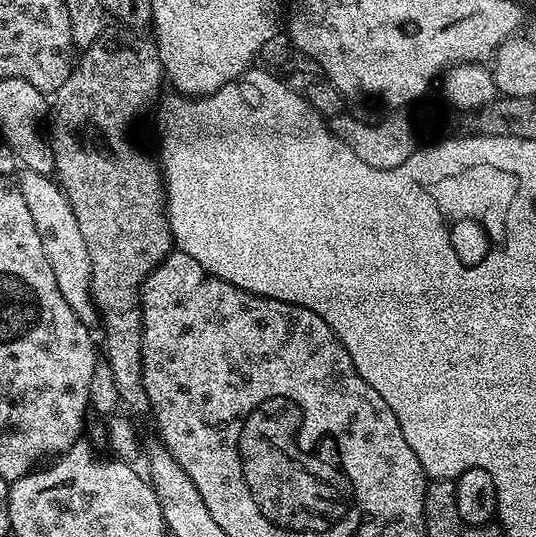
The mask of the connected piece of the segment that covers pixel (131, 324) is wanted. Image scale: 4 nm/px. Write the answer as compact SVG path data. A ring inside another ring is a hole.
M118 22L112 23L112 25L112 28L111 25L104 27L103 33L99 35L89 47L82 49L80 56L83 57L81 57L80 60L78 57L78 59L74 61L69 78L65 78L63 85L53 93L53 103L49 108L49 123L46 125L45 135L48 146L52 148L53 162L55 163L54 179L67 196L68 202L77 216L78 229L81 230L82 241L85 242L86 252L89 253L90 265L92 267L91 299L94 301L95 307L98 308L98 319L101 321L101 327L103 326L103 344L101 340L102 353L105 355L105 359L111 367L111 370L113 370L114 385L117 386L120 405L122 405L132 417L140 418L139 416L143 415L146 417L151 411L151 407L149 406L149 394L145 394L145 378L143 377L143 363L141 362L141 338L143 337L141 293L147 275L172 252L173 241L171 238L171 227L167 221L165 185L161 170L152 157L150 160L145 153L138 152L138 150L131 145L131 140L127 137L126 128L130 126L131 119L133 119L134 116L141 115L151 103L152 107L152 105L160 99L161 91L159 92L159 87L165 84L165 73L163 63L159 57L159 47L155 45L154 39L152 39L148 33L147 36L143 33L146 31L136 30L134 27Z

